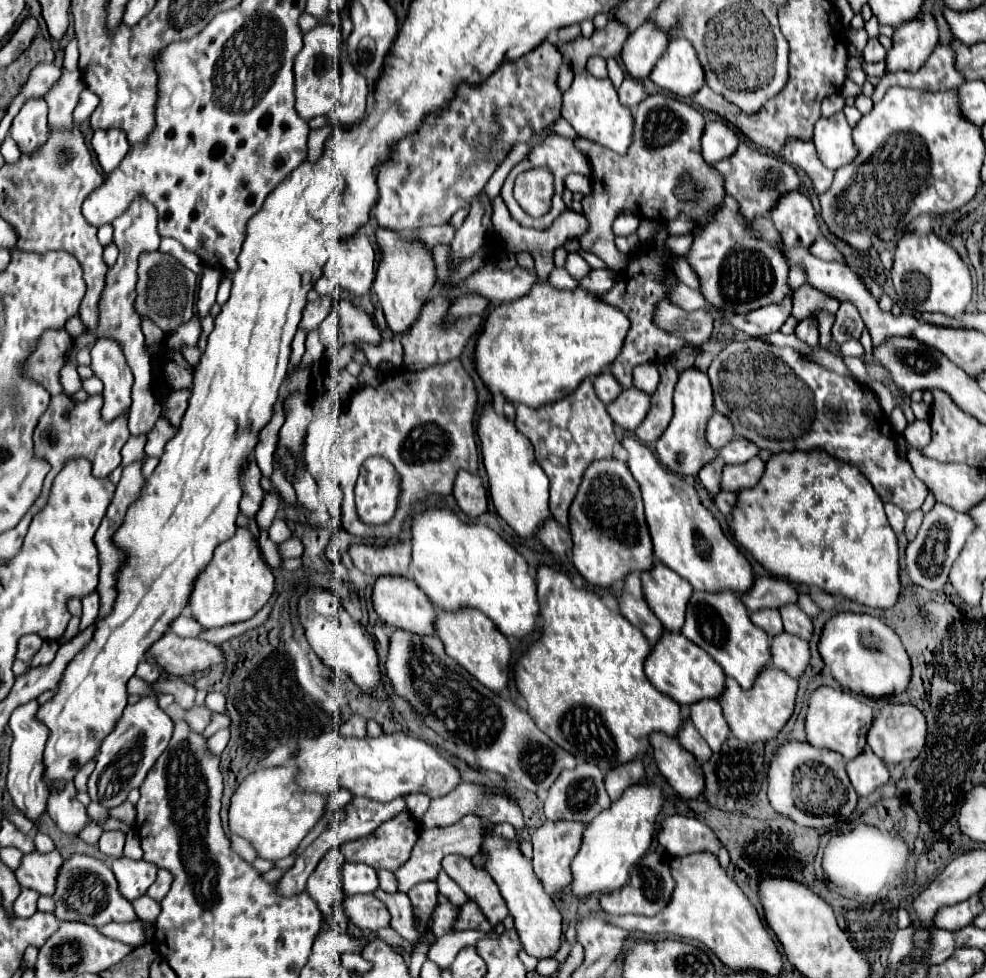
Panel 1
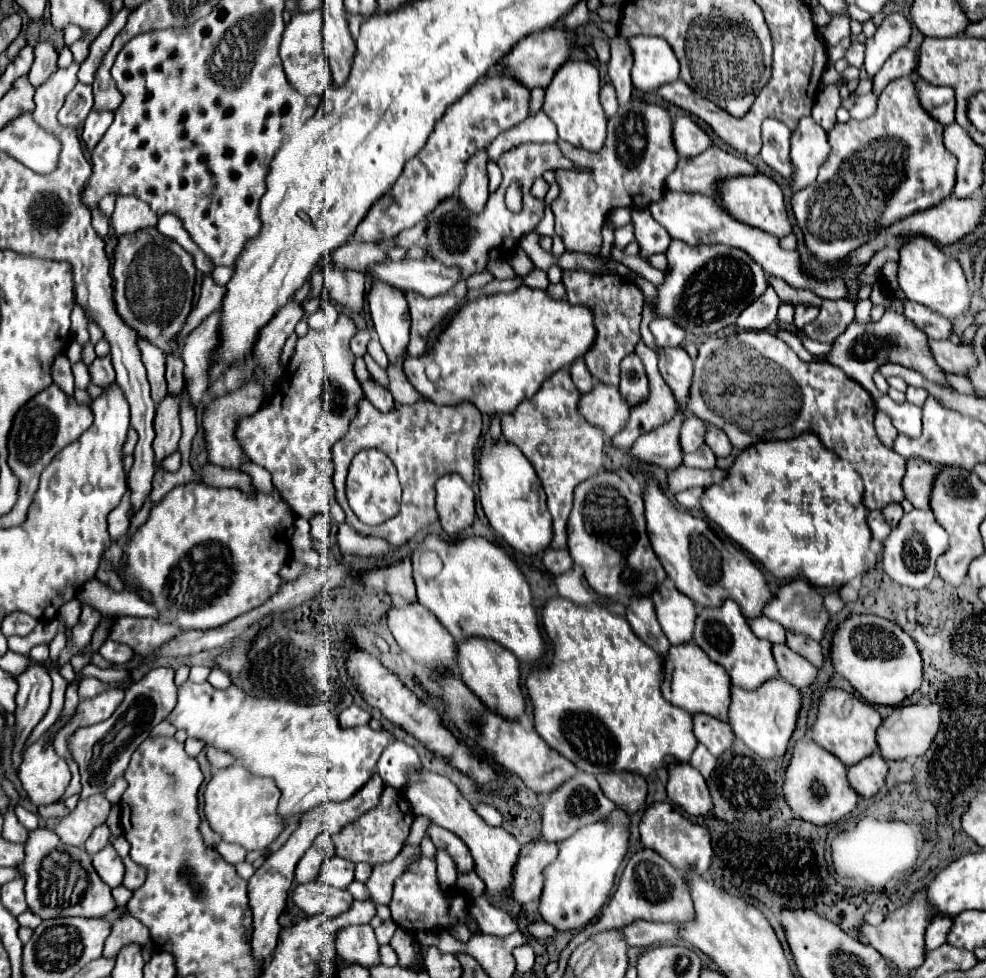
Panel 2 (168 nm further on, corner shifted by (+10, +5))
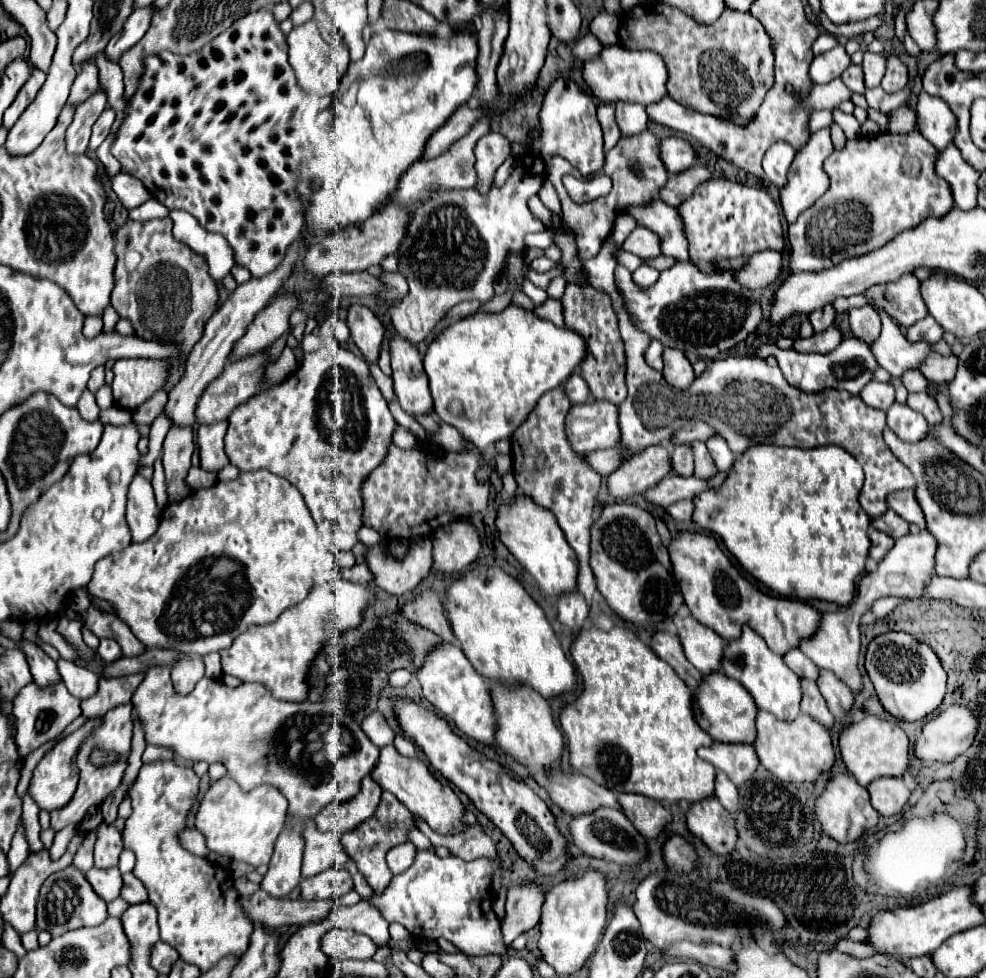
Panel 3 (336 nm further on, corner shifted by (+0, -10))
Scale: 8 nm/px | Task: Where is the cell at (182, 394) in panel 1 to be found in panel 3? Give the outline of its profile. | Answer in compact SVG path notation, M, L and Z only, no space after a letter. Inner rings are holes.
M151 219L145 223L127 221L115 235L115 289L111 305L119 317L131 321L135 335L155 339L165 345L179 347L179 359L185 361L193 345L201 339L207 319L217 309L217 285L207 275L207 263L199 255L191 255L183 243L175 243L171 235L171 219ZM127 257L139 257L135 265L127 265Z

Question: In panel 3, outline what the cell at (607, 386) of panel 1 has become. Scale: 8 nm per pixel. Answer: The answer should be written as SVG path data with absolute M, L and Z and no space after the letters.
M579 373L571 375L571 379L567 379L565 391L567 391L567 397L571 399L573 405L575 405L575 403L585 403L585 401L589 401L589 397L591 397L589 387L587 387L585 379L583 379Z

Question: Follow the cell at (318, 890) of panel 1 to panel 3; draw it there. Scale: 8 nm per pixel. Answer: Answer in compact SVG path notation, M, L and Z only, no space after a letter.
M315 823L303 831L305 839L305 855L303 855L303 867L301 867L301 879L309 879L313 875L319 875L321 871L327 871L331 867L345 865L349 861L347 853L343 851L341 835L321 833L315 831Z

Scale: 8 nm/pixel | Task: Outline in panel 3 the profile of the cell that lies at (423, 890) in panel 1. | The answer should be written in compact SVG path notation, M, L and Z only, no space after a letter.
M431 847L429 851L419 851L413 867L395 875L385 893L373 899L373 905L381 909L389 923L401 923L415 939L437 941L445 937L467 955L507 955L509 947L503 943L501 925L491 905L491 883L495 877L493 861L439 859Z

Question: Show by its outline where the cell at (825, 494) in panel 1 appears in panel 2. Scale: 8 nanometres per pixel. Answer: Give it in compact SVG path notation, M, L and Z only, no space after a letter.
M803 432L801 436L795 436L795 438L789 438L789 440L763 440L763 442L757 442L753 446L741 450L735 456L735 462L727 468L725 480L721 484L713 484L713 486L705 488L705 492L701 496L701 508L707 514L707 518L713 520L725 532L725 536L729 536L733 542L737 542L759 564L763 564L777 580L789 582L789 580L803 578L817 588L839 588L839 586L845 586L847 582L851 582L855 576L863 576L865 570L875 566L875 562L877 562L877 556L869 548L869 542L871 542L871 530L867 526L867 514L869 512L863 506L861 496L863 496L863 482L861 482L861 476L853 470L853 466L847 460L839 458L833 450L825 448L819 442L819 436L815 432Z

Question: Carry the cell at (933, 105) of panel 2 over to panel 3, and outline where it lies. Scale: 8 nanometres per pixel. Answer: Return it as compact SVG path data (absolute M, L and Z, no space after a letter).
M921 91L917 103L917 125L919 131L923 131L923 137L943 151L943 147L947 147L955 137L957 117L947 101Z

